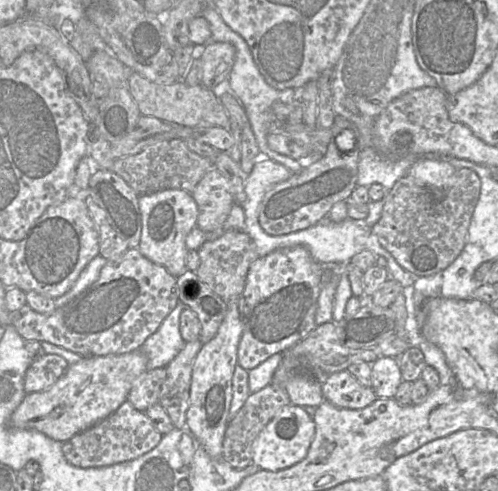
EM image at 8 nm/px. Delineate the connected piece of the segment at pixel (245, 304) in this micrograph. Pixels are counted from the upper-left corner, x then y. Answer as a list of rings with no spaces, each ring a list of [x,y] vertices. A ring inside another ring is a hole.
[[[304,246],[283,248],[259,257],[247,273],[243,292],[238,298],[243,332],[238,346],[238,365],[247,371],[256,368],[272,355],[284,353],[302,341],[316,327],[319,297],[326,282],[326,266],[316,261]]]

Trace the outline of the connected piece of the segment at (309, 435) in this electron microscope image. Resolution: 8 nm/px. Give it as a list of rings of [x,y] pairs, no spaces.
[[[283,407],[258,434],[252,446],[253,464],[261,470],[280,471],[302,461],[315,435],[315,423],[303,407]]]

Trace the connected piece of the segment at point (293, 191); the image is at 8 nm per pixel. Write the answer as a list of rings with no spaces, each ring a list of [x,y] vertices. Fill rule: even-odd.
[[[331,137],[321,159],[275,184],[264,195],[259,209],[262,229],[269,235],[279,236],[309,228],[327,219],[332,206],[339,201],[346,201],[356,189],[358,162],[357,147],[350,152],[342,152]]]

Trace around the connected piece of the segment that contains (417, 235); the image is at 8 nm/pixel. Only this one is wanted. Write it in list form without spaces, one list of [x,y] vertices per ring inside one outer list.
[[[469,168],[457,169],[453,173],[451,185],[442,200],[437,200],[421,181],[409,176],[403,177],[384,197],[381,218],[372,227],[371,232],[403,269],[418,277],[432,276],[446,269],[462,252],[467,241],[471,218],[480,197],[480,190],[481,179]]]

